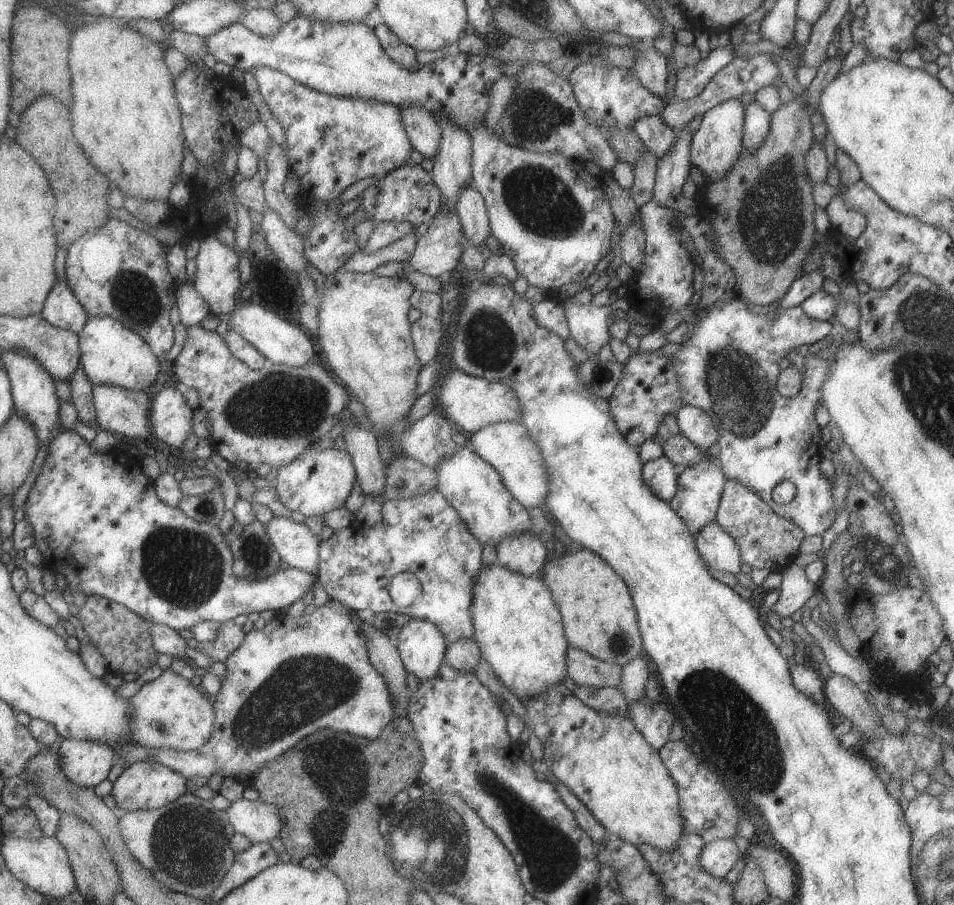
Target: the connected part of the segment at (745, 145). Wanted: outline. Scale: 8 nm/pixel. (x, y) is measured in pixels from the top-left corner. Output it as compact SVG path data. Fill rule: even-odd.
M756 100L744 106L744 110L742 150L747 154L753 154L767 138L770 115Z

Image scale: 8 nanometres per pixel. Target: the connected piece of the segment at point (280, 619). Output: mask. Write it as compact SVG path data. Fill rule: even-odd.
M331 599L315 608L311 614L303 613L297 618L276 612L275 619L267 622L261 630L252 628L243 643L224 662L225 680L221 680L219 693L212 704L215 721L212 741L195 751L148 748L150 761L179 772L186 780L197 776L209 779L213 774L221 778L243 778L265 762L278 758L299 738L315 732L317 728L349 732L355 737L370 740L378 738L397 713L385 680L369 663L364 639L359 631L360 622L355 612Z

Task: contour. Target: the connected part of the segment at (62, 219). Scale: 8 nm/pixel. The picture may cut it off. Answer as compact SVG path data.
M51 94L39 96L33 104L29 104L29 106L23 110L21 122L19 122L19 126L17 126L15 136L17 136L15 142L17 142L21 148L25 148L43 169L47 182L49 182L52 188L56 200L53 225L57 234L56 244L59 247L66 249L70 244L73 244L77 238L81 238L85 232L95 230L95 228L101 228L101 226L110 219L108 217L110 206L107 204L110 183L95 166L91 166L83 149L75 142L71 128L70 111L63 106L63 103L53 98Z

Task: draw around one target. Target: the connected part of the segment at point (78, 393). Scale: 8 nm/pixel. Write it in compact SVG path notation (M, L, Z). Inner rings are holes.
M80 367L74 370L68 380L68 384L70 387L70 400L77 412L78 421L83 422L97 432L100 428L96 427L96 425L99 424L96 422L95 410L92 402L92 385L89 383L89 380L85 377Z

